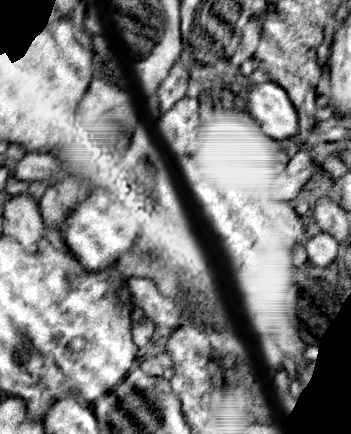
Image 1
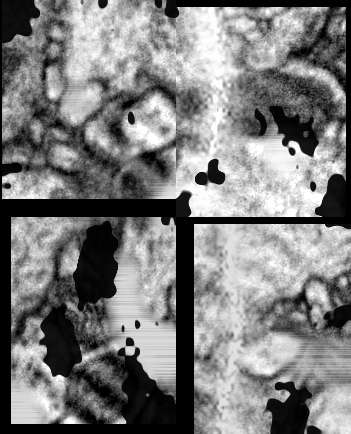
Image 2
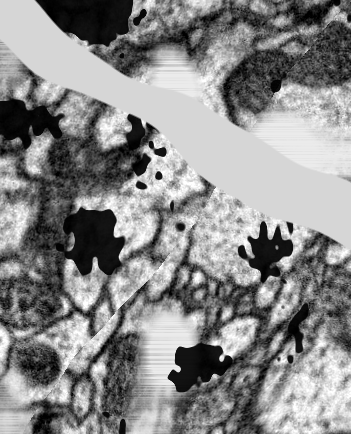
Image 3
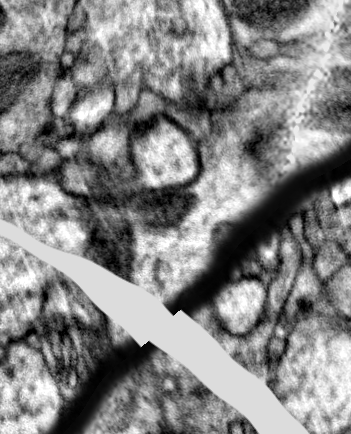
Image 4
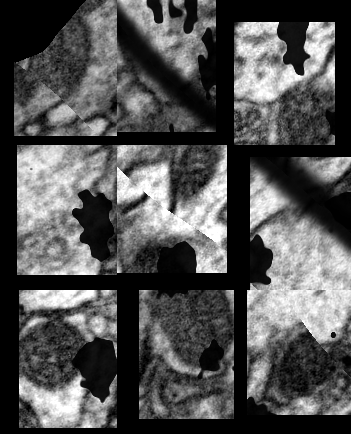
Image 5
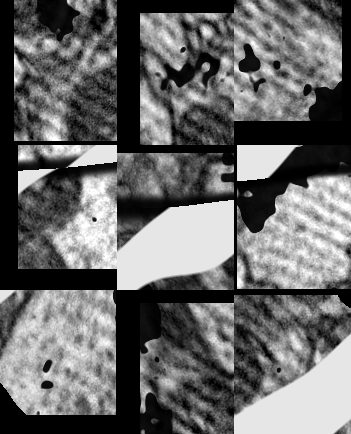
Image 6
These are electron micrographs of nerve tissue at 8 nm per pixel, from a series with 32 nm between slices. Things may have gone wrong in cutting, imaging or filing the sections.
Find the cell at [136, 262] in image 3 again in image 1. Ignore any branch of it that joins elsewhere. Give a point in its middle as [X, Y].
[178, 131]

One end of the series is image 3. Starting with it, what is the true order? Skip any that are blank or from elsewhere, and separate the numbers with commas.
3, 6, 4, 5, 2, 1

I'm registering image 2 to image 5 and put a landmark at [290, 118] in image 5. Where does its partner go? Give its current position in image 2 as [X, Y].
[94, 375]

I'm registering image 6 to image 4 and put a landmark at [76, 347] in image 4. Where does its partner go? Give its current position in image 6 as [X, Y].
[202, 407]

